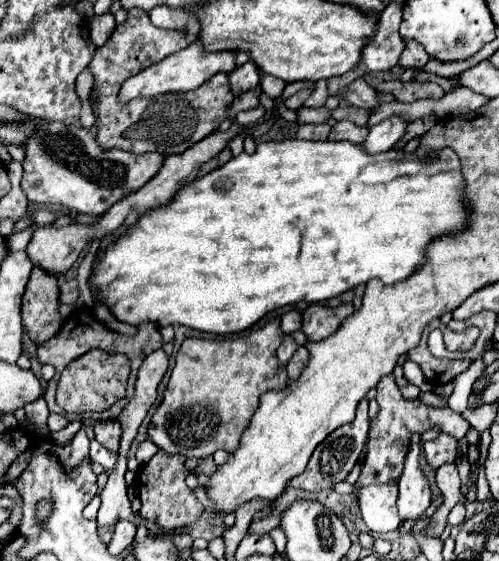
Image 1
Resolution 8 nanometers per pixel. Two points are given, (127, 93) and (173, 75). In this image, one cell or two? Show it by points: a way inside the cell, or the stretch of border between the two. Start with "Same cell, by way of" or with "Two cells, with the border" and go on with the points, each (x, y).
Same cell, by way of (150, 79)

